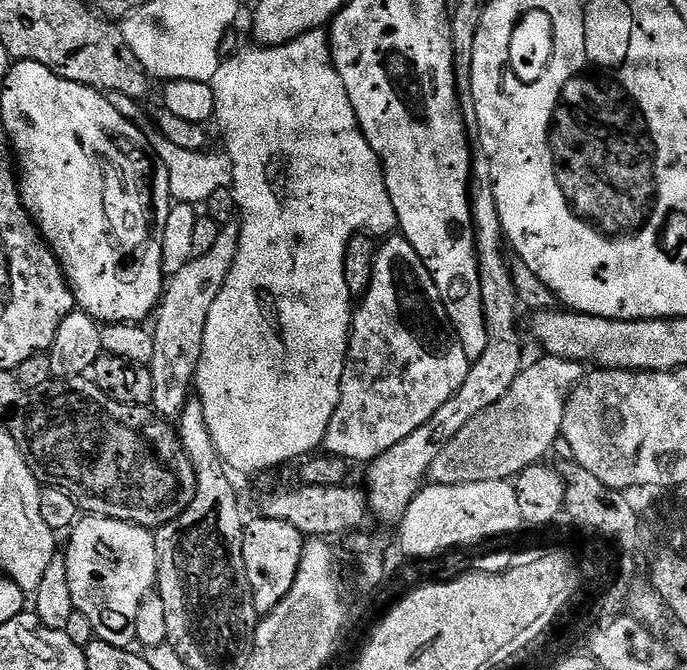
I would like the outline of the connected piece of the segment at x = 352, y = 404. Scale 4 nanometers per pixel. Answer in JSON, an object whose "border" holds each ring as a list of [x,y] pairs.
{"border":[[[403,234],[389,235],[376,249],[374,274],[368,292],[355,305],[352,314],[352,333],[348,336],[348,356],[344,360],[344,369],[342,370],[340,397],[338,398],[338,406],[330,418],[330,426],[326,426],[323,451],[329,456],[340,456],[349,462],[377,460],[382,454],[386,454],[386,450],[390,450],[390,446],[402,442],[402,438],[410,438],[410,434],[414,434],[414,430],[418,430],[418,426],[426,426],[426,422],[430,422],[430,418],[434,418],[434,413],[445,402],[450,402],[452,395],[461,388],[462,382],[466,382],[469,367],[470,362],[466,358],[466,350],[462,350],[462,342],[458,342],[456,328],[450,322],[450,314],[446,314],[446,306],[438,294],[438,286],[434,286],[434,278],[430,278],[430,270],[424,265],[422,258],[418,258],[418,250],[414,250],[414,246],[410,246],[410,242]]]}

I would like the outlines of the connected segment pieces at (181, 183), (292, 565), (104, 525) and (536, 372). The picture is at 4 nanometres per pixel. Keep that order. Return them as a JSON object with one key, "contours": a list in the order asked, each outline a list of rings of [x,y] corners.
{"contours":[[[[109,92],[107,97],[110,106],[114,106],[114,110],[118,110],[118,114],[122,114],[122,118],[126,118],[131,124],[143,130],[152,149],[162,158],[170,178],[170,194],[175,203],[200,206],[210,198],[210,194],[214,194],[214,190],[232,187],[234,166],[227,152],[223,150],[217,150],[217,152],[212,152],[213,150],[203,152],[182,150],[182,146],[174,146],[174,142],[170,142],[170,138],[166,138],[166,134],[160,132],[149,113],[148,116],[144,113],[145,105],[141,101],[117,92]]],[[[255,519],[245,523],[242,558],[246,562],[246,578],[250,582],[254,606],[257,613],[263,614],[274,610],[274,606],[290,594],[290,586],[294,586],[302,562],[306,537],[303,532],[294,530],[290,522]]],[[[85,515],[76,521],[68,538],[70,598],[76,611],[86,614],[95,639],[104,640],[115,648],[135,645],[138,610],[157,587],[155,535],[136,524]]],[[[541,355],[541,360],[536,360],[527,365],[523,372],[518,374],[514,386],[506,390],[506,398],[494,402],[490,410],[482,410],[482,414],[474,414],[446,446],[442,446],[442,454],[434,458],[428,470],[428,476],[433,484],[446,486],[462,486],[474,482],[498,482],[499,480],[511,481],[522,470],[531,464],[541,463],[551,453],[554,440],[564,431],[564,415],[568,400],[572,392],[580,385],[586,375],[586,368],[579,360],[567,360],[557,356]]]]}

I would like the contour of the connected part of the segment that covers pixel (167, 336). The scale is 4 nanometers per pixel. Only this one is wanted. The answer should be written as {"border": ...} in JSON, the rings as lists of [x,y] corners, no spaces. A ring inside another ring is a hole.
{"border":[[[233,222],[221,227],[214,247],[206,254],[193,256],[178,274],[167,277],[164,295],[154,313],[154,358],[150,365],[154,378],[154,394],[151,407],[161,417],[176,418],[184,408],[194,390],[198,362],[202,358],[202,338],[206,334],[206,318],[210,318],[210,306],[214,298],[226,286],[230,266],[238,254],[240,241],[239,223]]]}

